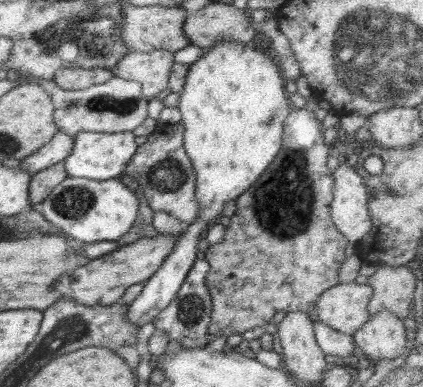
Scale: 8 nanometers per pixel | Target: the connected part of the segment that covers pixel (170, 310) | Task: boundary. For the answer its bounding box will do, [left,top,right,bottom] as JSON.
[153,258,212,341]

